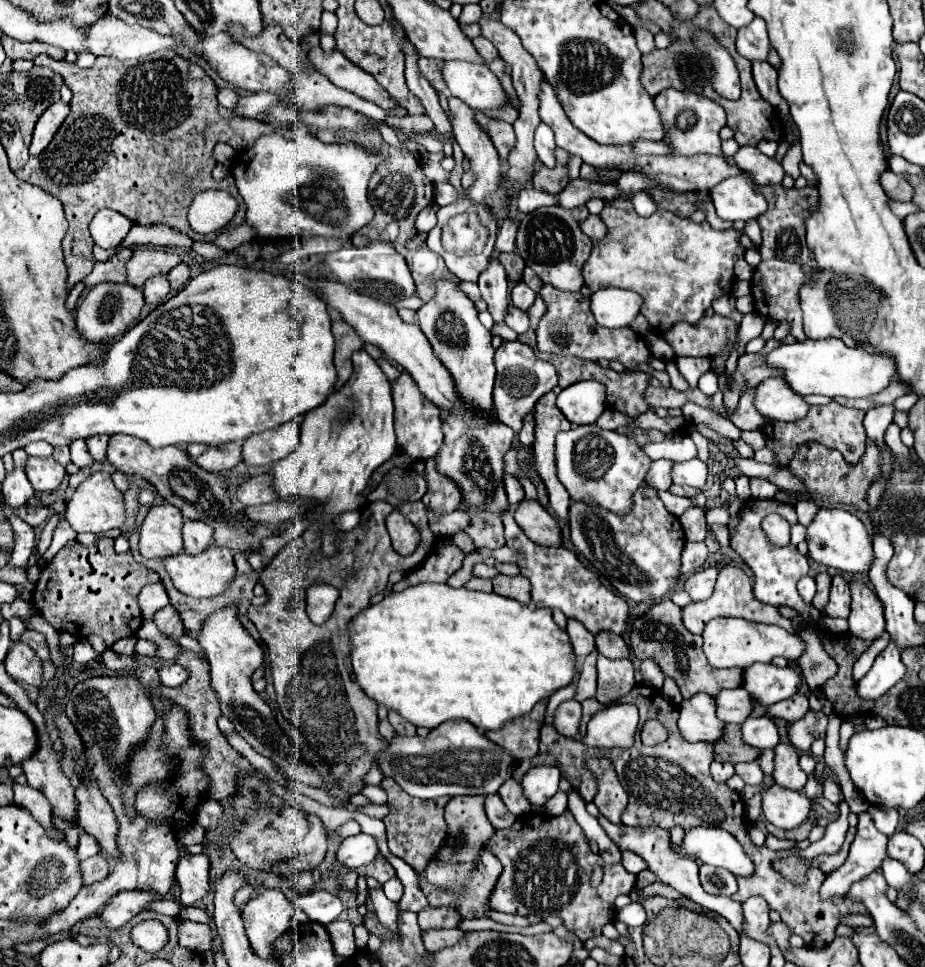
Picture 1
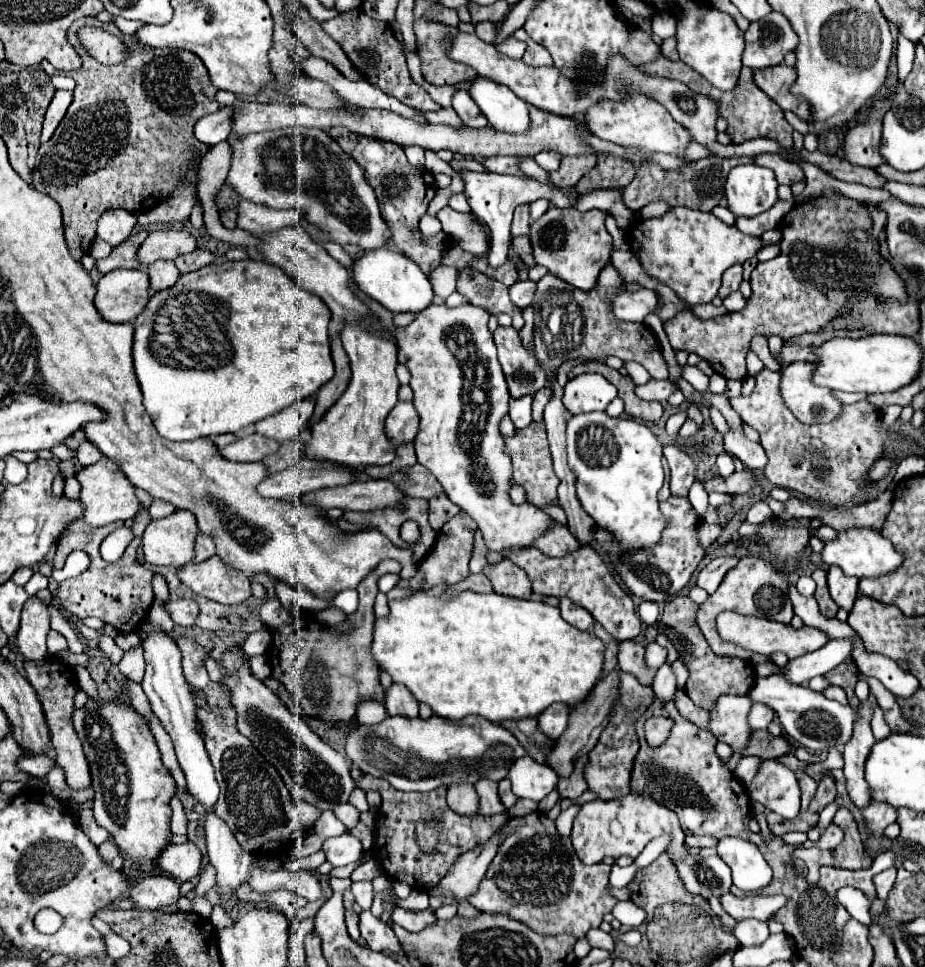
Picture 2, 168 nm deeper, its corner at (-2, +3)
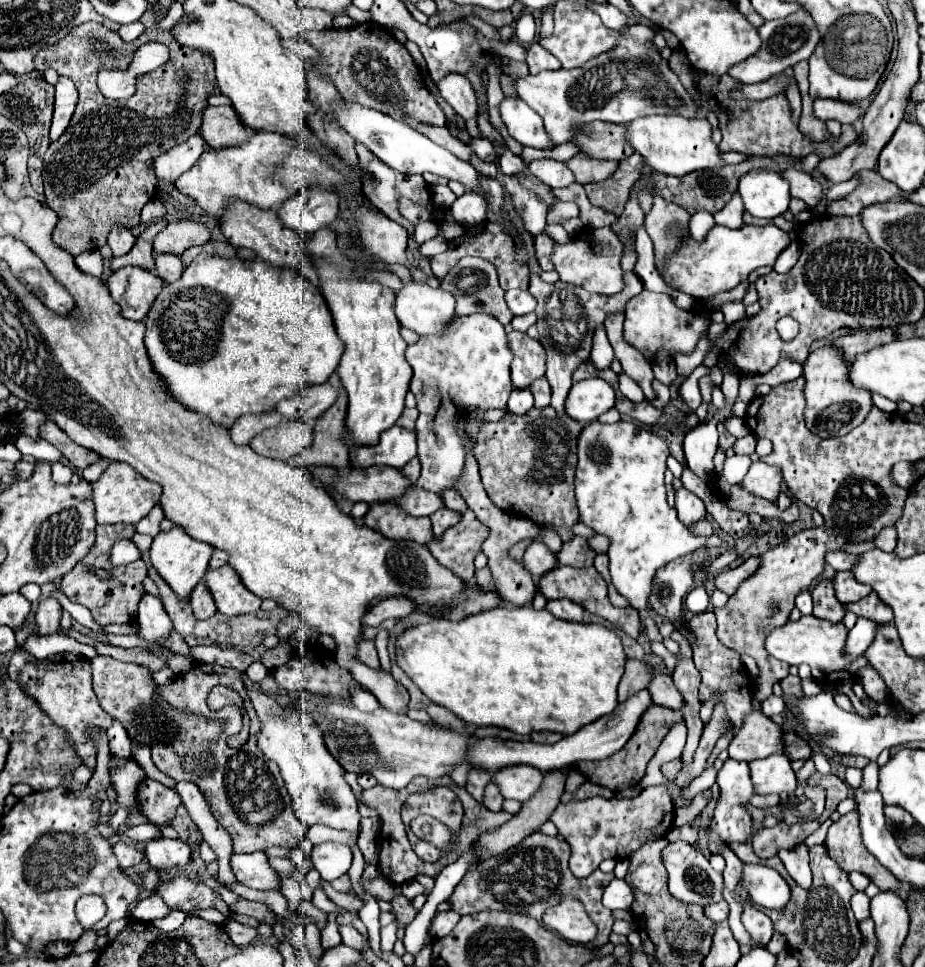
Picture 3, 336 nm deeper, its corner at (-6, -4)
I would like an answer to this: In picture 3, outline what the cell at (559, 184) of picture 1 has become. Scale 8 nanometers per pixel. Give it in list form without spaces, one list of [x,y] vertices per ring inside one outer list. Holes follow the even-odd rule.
[[[576,154],[566,164],[574,172],[574,178],[578,184],[590,184],[590,182],[606,180],[608,176],[614,174],[614,168],[618,166],[618,162],[594,160],[594,158],[588,158],[584,154]]]

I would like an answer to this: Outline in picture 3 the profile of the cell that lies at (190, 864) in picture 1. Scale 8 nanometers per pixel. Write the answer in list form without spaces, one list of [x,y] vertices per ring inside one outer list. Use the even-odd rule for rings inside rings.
[[[158,838],[146,844],[146,858],[152,868],[156,870],[166,870],[174,866],[186,866],[192,860],[190,846],[184,844],[182,840],[168,840],[168,838]]]

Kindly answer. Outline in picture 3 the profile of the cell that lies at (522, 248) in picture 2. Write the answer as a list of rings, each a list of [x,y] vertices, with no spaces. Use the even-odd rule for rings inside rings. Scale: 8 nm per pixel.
[[[538,234],[534,238],[534,250],[536,250],[536,258],[538,258],[538,264],[542,270],[552,270],[554,266],[550,264],[550,252],[552,252],[552,246],[554,246],[554,240],[548,238],[546,234]]]

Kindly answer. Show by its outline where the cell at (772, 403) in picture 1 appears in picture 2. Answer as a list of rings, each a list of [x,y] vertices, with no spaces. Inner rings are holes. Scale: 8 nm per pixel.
[[[798,361],[782,369],[780,393],[800,423],[830,423],[842,415],[844,403],[834,397],[832,389],[822,389],[810,381],[814,363]]]

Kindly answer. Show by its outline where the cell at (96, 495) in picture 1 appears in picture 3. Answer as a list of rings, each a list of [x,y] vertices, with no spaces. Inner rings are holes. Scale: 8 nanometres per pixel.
[[[110,462],[106,472],[92,482],[92,496],[96,506],[96,520],[98,524],[136,524],[142,520],[154,504],[158,504],[162,494],[160,484],[144,480],[130,464],[126,462]]]

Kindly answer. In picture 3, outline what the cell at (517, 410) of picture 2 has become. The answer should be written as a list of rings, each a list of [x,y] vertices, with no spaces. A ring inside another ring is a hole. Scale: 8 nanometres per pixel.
[[[518,388],[512,390],[510,400],[508,400],[508,410],[512,414],[524,416],[532,406],[534,406],[534,396],[532,396],[530,390],[526,390],[526,392],[518,392]]]

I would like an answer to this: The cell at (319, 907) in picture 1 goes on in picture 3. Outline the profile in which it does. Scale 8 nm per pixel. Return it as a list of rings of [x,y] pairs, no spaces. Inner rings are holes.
[[[264,852],[232,854],[232,870],[240,884],[254,890],[280,890],[280,876],[270,868]]]

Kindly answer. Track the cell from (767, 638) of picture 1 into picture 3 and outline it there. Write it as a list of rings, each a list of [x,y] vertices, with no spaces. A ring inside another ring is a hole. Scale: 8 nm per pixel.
[[[802,616],[798,622],[786,622],[780,628],[774,628],[768,636],[766,636],[766,652],[782,662],[788,662],[792,666],[800,666],[800,664],[808,664],[812,668],[812,676],[814,680],[818,680],[820,684],[828,682],[828,676],[834,672],[846,672],[850,670],[850,674],[856,674],[858,668],[866,666],[866,658],[858,658],[856,662],[848,664],[844,660],[844,642],[846,642],[846,634],[848,630],[844,628],[844,624],[832,624],[828,620],[820,620],[816,616]]]

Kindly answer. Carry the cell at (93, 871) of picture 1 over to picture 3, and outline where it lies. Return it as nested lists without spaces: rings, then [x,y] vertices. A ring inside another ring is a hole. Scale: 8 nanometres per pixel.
[[[124,842],[114,844],[114,846],[112,846],[112,850],[114,850],[114,856],[116,856],[116,860],[118,860],[120,868],[130,868],[130,866],[138,864],[138,862],[144,858],[144,854],[142,854],[140,850],[136,850],[134,846],[124,844]]]

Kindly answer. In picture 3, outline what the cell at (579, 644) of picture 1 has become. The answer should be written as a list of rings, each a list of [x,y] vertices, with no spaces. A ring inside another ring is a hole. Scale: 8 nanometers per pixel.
[[[568,598],[548,600],[546,610],[550,610],[560,620],[568,620],[568,622],[582,622],[584,620],[582,606],[576,604],[576,602],[572,602],[572,600],[568,600]]]

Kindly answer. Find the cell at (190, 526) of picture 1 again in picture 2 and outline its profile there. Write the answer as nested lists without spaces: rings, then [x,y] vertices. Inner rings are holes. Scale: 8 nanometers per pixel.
[[[200,533],[198,535],[198,539],[196,539],[196,557],[194,557],[194,561],[206,561],[206,559],[210,559],[212,555],[216,555],[216,549],[214,549],[214,541],[210,539],[210,537],[206,537],[204,533]]]

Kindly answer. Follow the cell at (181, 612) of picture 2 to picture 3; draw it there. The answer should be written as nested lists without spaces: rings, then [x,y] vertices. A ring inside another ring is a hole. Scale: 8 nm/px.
[[[200,582],[192,590],[192,594],[190,594],[190,606],[192,606],[192,612],[194,612],[196,620],[204,620],[204,618],[210,618],[210,616],[216,614],[214,598],[210,596],[208,588],[204,586],[204,582]]]

